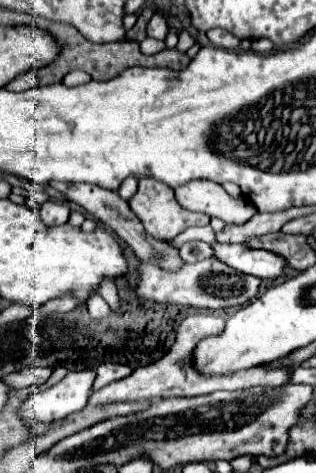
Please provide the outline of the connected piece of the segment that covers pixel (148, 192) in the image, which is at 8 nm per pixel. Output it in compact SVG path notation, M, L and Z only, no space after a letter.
M142 177L138 181L138 191L128 199L128 205L136 213L136 217L142 221L146 233L158 241L172 241L176 235L180 235L182 231L186 231L188 227L194 227L194 225L198 225L198 227L210 225L208 215L182 209L178 205L178 201L174 199L174 191L166 183L160 183L160 181L150 179L150 177Z

